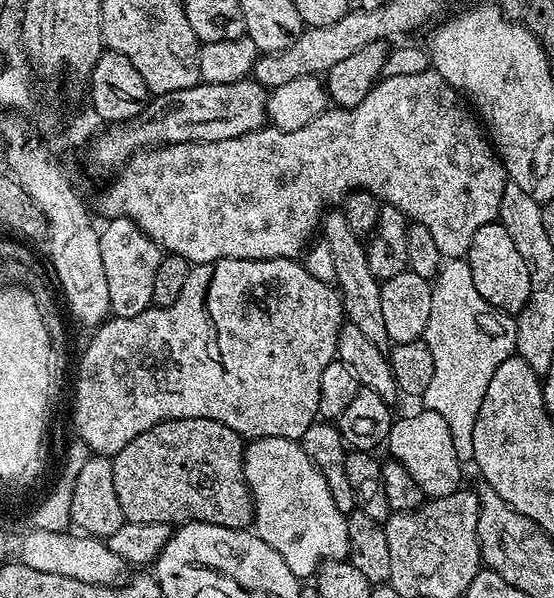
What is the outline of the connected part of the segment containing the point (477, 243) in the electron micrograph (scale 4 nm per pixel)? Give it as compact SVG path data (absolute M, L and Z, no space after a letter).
M492 223L481 227L481 231L473 235L473 243L469 243L465 260L469 271L473 271L473 287L477 287L481 299L490 303L493 308L507 315L515 315L530 302L533 270L528 258L517 251L513 235L509 235L503 225Z

